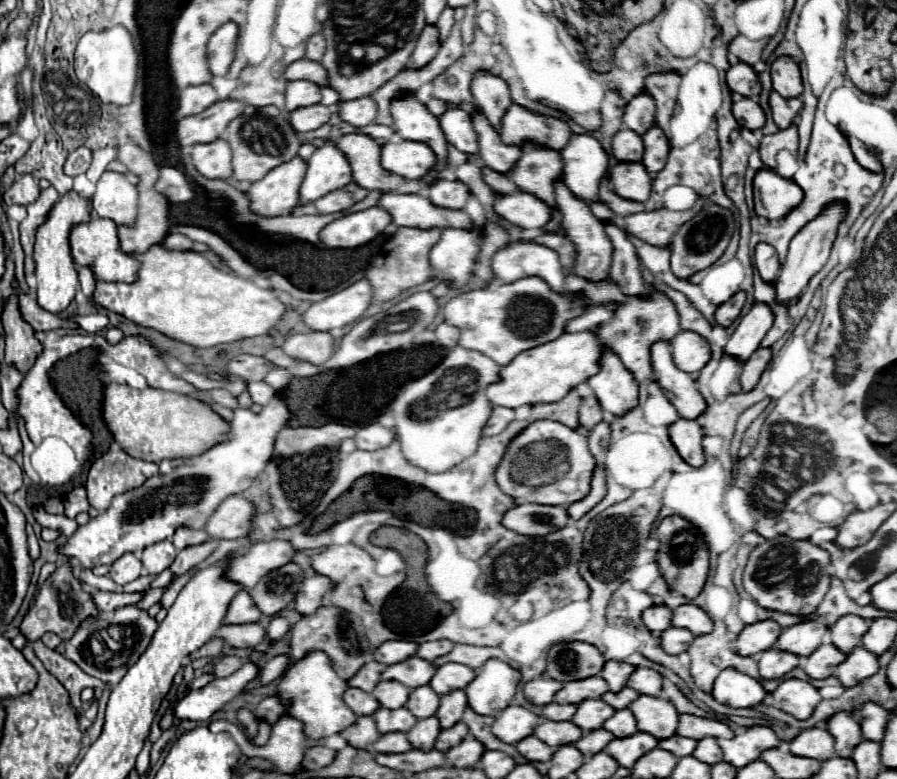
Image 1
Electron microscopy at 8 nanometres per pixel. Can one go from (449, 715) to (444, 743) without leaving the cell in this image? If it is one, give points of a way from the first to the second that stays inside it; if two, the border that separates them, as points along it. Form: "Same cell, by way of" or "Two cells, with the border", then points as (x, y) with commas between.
Two cells, with the border (441, 730), (449, 729), (450, 727), (453, 727), (454, 725), (456, 725), (456, 723), (459, 723), (462, 720)

